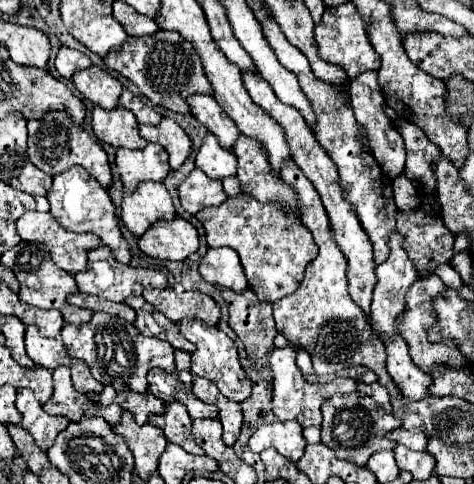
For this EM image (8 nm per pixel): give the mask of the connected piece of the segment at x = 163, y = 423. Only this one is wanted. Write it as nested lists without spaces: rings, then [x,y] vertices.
[[[179,402],[167,404],[165,414],[163,416],[151,416],[149,422],[153,426],[159,426],[165,432],[167,442],[179,444],[189,454],[203,454],[201,446],[197,446],[193,436],[191,436],[191,418],[189,418],[187,410],[183,408],[183,404],[179,404]]]

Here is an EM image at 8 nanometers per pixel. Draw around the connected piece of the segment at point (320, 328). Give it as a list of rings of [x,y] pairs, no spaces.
[[[293,162],[281,168],[281,180],[295,190],[297,204],[301,210],[301,222],[311,230],[315,244],[319,246],[319,254],[307,266],[299,288],[291,292],[291,296],[283,296],[273,304],[277,332],[281,332],[293,348],[303,348],[311,356],[315,374],[323,376],[353,366],[367,366],[377,374],[377,380],[389,390],[393,398],[401,396],[397,384],[387,374],[383,342],[371,332],[363,310],[351,300],[347,292],[347,258],[331,236],[331,224],[327,220],[317,190],[309,184],[299,166]]]

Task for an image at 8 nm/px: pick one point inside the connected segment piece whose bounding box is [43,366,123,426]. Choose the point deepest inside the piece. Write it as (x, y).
(66, 401)

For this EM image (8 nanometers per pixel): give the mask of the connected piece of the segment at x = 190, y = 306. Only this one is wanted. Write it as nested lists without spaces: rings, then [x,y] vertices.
[[[165,288],[155,298],[153,306],[173,322],[183,318],[197,318],[215,326],[221,316],[215,300],[201,292],[175,292],[173,288]]]

